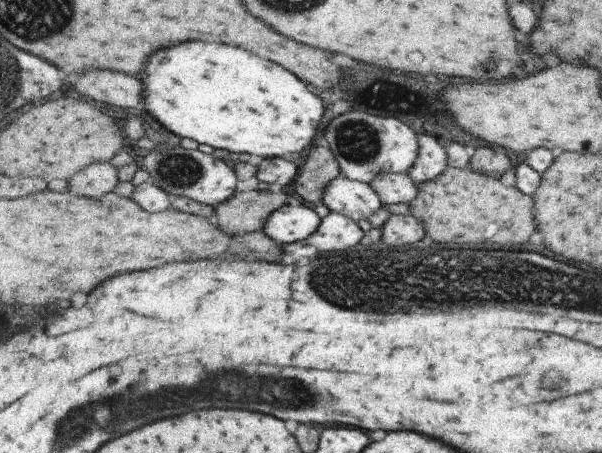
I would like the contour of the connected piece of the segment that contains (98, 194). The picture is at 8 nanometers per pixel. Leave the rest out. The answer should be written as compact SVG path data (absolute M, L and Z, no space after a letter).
M101 162L99 165L87 167L85 171L79 171L71 179L71 191L83 197L101 199L103 195L115 191L119 185L119 173L117 168L109 162Z

